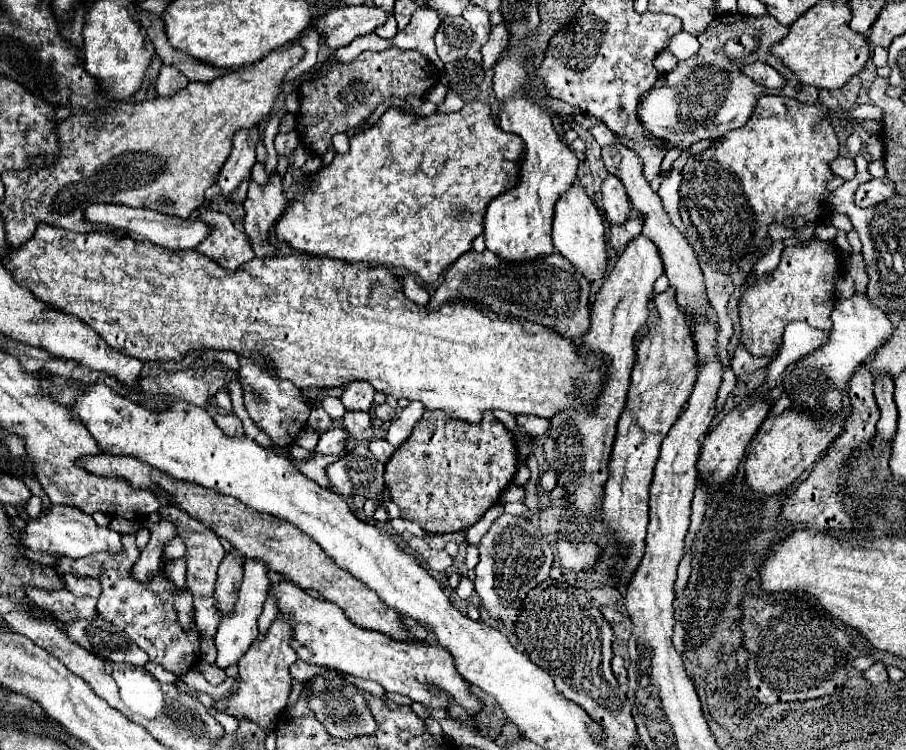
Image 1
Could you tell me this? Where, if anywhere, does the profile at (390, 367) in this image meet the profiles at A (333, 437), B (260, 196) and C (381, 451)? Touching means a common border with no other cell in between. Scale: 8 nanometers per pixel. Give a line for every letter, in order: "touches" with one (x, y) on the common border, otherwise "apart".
A: apart
B: touches (265, 256)
C: apart

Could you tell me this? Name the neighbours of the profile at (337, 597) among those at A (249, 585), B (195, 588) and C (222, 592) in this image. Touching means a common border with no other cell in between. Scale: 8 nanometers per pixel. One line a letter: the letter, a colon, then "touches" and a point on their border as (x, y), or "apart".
A: touches (260, 560)
B: touches (196, 519)
C: touches (239, 552)

